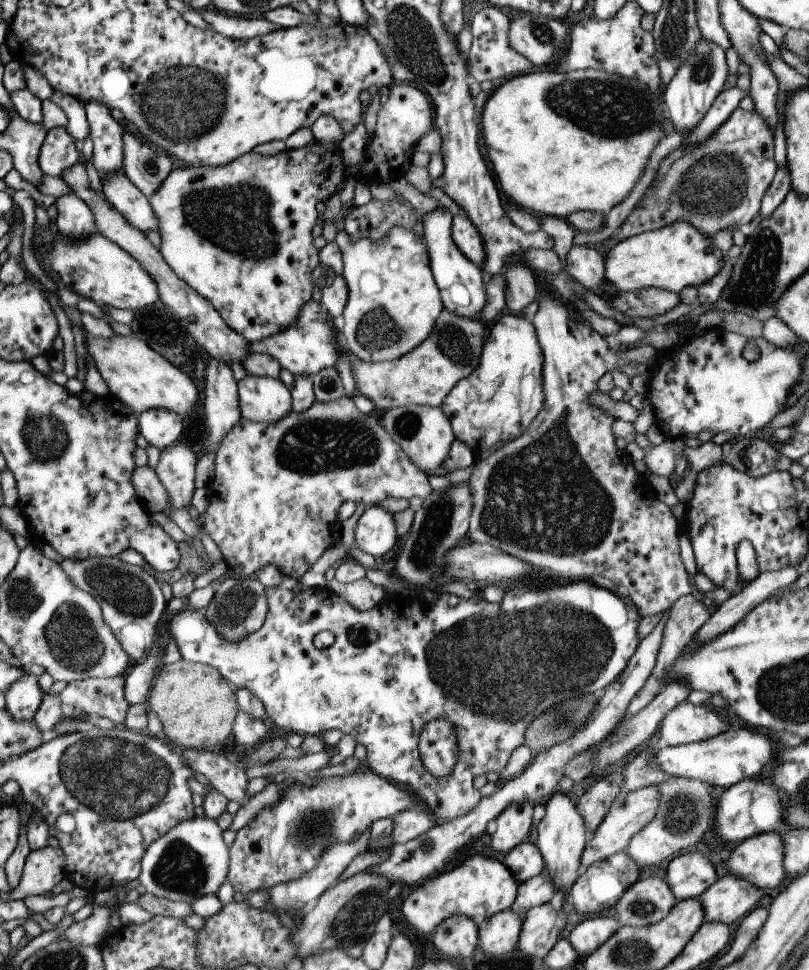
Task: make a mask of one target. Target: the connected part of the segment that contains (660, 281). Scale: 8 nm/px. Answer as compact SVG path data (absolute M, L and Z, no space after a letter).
M674 222L666 228L651 230L620 239L606 254L604 278L618 292L660 288L680 292L686 286L698 286L720 272L726 254L714 246L712 236L704 236L692 224Z

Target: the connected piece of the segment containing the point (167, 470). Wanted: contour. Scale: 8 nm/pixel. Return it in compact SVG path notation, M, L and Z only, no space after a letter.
M180 441L161 451L156 468L153 468L168 492L174 508L186 508L191 504L196 489L195 468L199 456Z

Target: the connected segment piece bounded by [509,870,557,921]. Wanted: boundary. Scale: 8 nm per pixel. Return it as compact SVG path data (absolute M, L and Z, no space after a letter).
M544 870L538 876L519 883L518 896L516 896L514 904L509 909L518 914L523 921L528 910L550 902L556 892L548 870Z

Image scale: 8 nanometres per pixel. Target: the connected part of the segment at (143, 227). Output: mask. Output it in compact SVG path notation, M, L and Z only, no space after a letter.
M123 171L114 172L112 176L104 176L102 181L103 194L112 204L140 232L146 234L156 230L156 216L150 208L150 201L136 185L132 184Z

